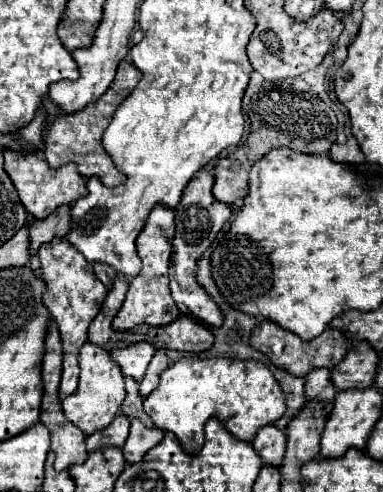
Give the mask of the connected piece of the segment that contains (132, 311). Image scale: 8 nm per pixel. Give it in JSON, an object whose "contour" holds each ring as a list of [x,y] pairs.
{"contour":[[[156,206],[154,212],[150,212],[146,226],[136,238],[136,252],[142,260],[142,272],[130,282],[126,300],[118,314],[114,316],[114,330],[130,330],[138,324],[148,326],[166,326],[174,322],[180,312],[174,304],[174,298],[170,296],[168,288],[168,268],[170,268],[170,256],[172,256],[172,240],[174,240],[174,210],[166,206]]]}

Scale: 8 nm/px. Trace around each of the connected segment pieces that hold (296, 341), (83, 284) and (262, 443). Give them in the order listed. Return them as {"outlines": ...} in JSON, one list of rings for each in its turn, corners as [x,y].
{"outlines":[[[[262,320],[258,326],[254,326],[254,330],[250,334],[250,346],[260,350],[262,354],[266,354],[268,360],[276,368],[282,368],[282,370],[290,372],[292,376],[306,376],[308,372],[312,372],[316,368],[334,368],[334,364],[338,364],[346,356],[350,342],[338,330],[332,330],[332,328],[326,328],[314,340],[304,342],[298,336],[294,336],[292,332],[280,328],[278,324],[274,324],[270,320]]],[[[54,238],[54,242],[44,244],[38,250],[38,258],[40,258],[42,280],[46,284],[46,292],[42,296],[44,306],[50,312],[50,316],[56,320],[58,330],[60,330],[60,338],[62,338],[64,358],[62,358],[60,398],[66,398],[78,386],[80,368],[78,368],[76,358],[78,358],[82,344],[88,340],[88,336],[86,336],[88,326],[94,320],[94,316],[98,314],[98,310],[106,298],[106,286],[96,278],[92,264],[88,264],[86,258],[66,242],[66,238]]],[[[264,426],[258,430],[252,446],[262,458],[264,466],[280,466],[286,452],[286,436],[276,426]]]]}

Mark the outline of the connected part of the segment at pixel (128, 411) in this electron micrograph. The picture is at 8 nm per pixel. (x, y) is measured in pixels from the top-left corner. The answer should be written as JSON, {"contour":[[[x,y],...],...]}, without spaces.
{"contour":[[[126,378],[124,382],[126,382],[126,400],[122,404],[122,414],[128,418],[138,418],[138,420],[142,420],[142,424],[146,428],[152,428],[154,424],[152,424],[150,416],[142,410],[142,398],[138,392],[138,382],[130,380],[130,378]]]}

